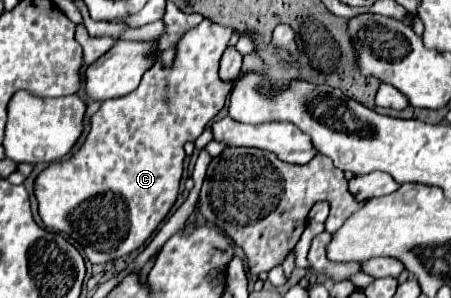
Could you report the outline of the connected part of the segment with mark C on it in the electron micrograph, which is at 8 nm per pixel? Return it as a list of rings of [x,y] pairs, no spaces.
[[[202,20],[200,26],[196,26],[194,30],[190,30],[178,44],[176,44],[176,56],[174,56],[174,62],[172,66],[164,66],[160,60],[156,60],[156,64],[144,74],[140,86],[132,92],[132,94],[126,94],[126,96],[120,96],[120,98],[112,98],[112,100],[106,100],[102,102],[102,108],[92,116],[92,130],[84,142],[84,146],[68,160],[64,162],[52,162],[46,170],[42,170],[34,182],[34,194],[38,198],[38,204],[40,204],[40,218],[46,226],[46,230],[54,230],[54,232],[64,232],[68,234],[70,238],[74,238],[76,242],[80,242],[80,248],[82,248],[82,256],[92,264],[110,264],[130,252],[134,252],[136,248],[140,248],[150,236],[152,232],[160,226],[160,222],[166,218],[166,214],[170,212],[170,208],[174,206],[176,202],[176,196],[178,196],[178,190],[180,190],[180,178],[182,178],[182,162],[184,162],[184,144],[188,140],[196,140],[204,128],[210,124],[210,120],[224,108],[224,102],[226,102],[226,96],[230,92],[230,84],[226,82],[218,82],[218,62],[222,58],[222,52],[226,50],[226,44],[230,40],[234,32],[230,32],[228,28],[224,26],[218,26],[210,20]]]

